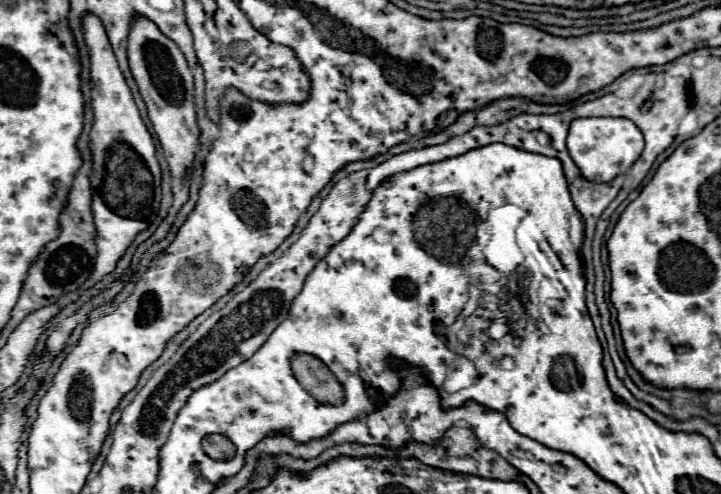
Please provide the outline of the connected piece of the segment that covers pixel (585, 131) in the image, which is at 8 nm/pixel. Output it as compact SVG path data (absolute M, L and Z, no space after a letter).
M576 118L570 124L568 152L586 180L610 182L618 174L624 174L640 158L642 150L642 132L628 118Z

